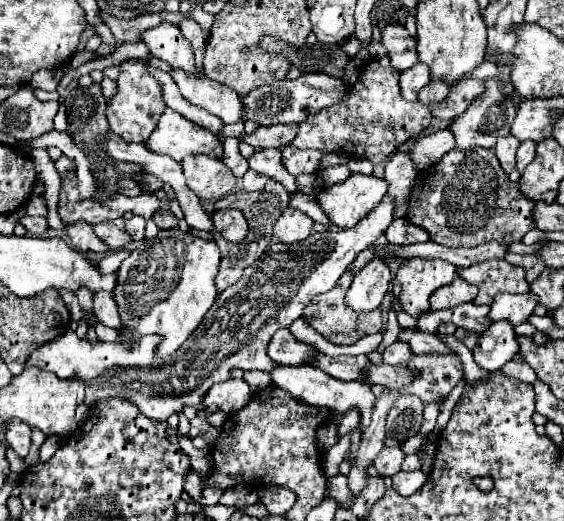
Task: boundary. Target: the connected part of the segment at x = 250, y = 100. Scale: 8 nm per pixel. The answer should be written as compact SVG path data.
M304 73L298 79L290 81L274 81L270 85L262 85L252 89L248 95L240 97L242 99L242 111L244 111L244 121L254 121L260 127L268 127L274 123L302 123L306 121L308 115L314 115L322 111L324 107L330 107L334 103L340 103L346 95L346 87L342 79L322 75L322 73Z

